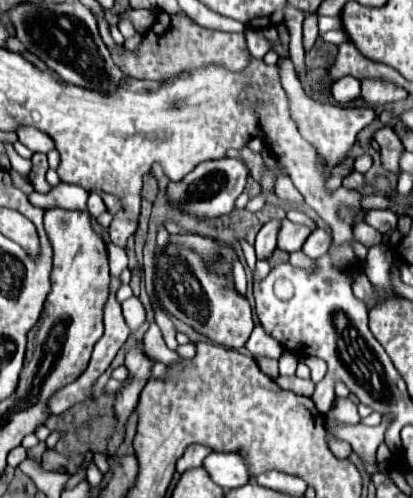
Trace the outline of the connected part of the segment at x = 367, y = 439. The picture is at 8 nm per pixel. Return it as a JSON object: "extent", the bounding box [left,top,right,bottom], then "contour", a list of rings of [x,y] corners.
{"extent":[327,415,393,463],"contour":[[[383,415],[383,421],[377,427],[367,425],[331,425],[327,423],[327,431],[331,431],[335,437],[347,441],[357,455],[361,455],[367,463],[373,463],[377,447],[385,441],[385,431],[391,425],[393,415]]]}

